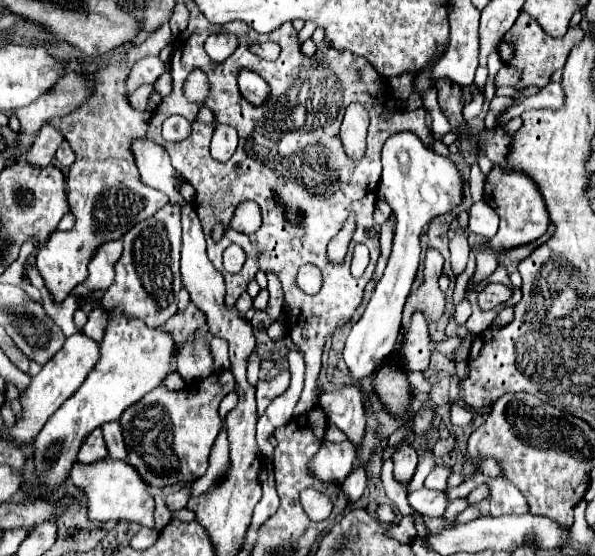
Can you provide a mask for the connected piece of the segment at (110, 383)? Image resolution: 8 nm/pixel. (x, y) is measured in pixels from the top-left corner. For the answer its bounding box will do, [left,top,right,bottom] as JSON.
[33,313,175,489]

